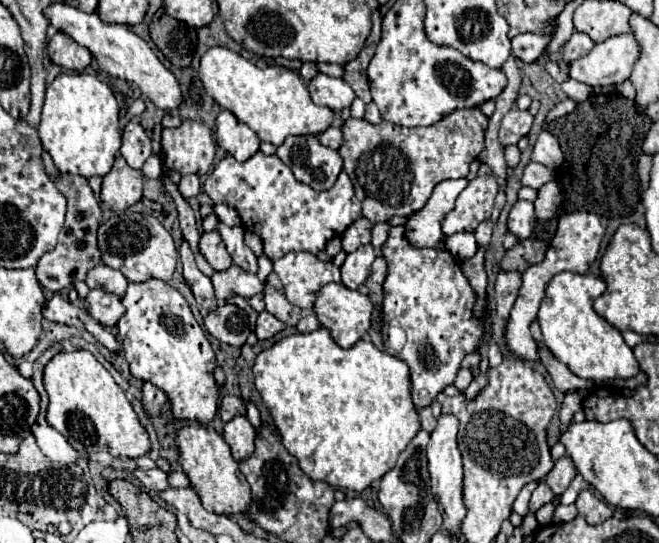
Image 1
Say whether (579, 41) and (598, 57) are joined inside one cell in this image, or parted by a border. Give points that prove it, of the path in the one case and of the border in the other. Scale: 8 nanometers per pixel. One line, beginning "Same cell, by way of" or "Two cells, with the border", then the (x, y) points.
Two cells, with the border (567, 64), (570, 64), (571, 62), (574, 62), (575, 60), (578, 60), (579, 58), (586, 56), (593, 49), (593, 46), (596, 43)

